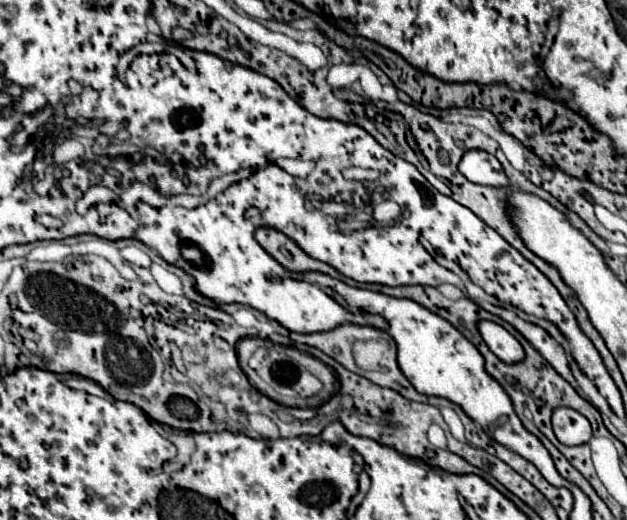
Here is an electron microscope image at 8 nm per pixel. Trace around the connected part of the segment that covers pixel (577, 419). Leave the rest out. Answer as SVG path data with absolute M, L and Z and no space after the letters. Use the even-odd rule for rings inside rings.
M557 407L557 411L553 411L553 431L563 445L581 445L592 436L587 418L569 407Z

